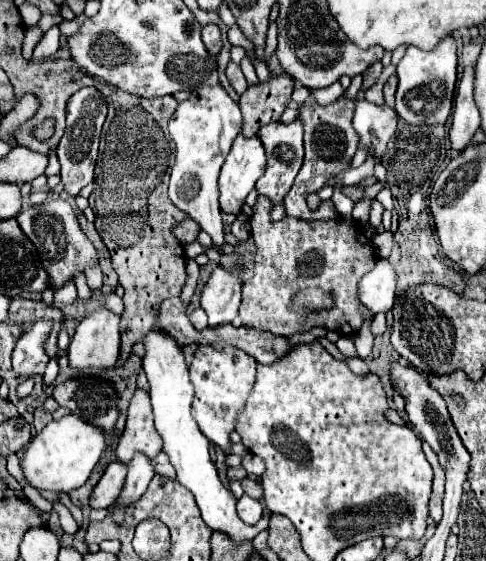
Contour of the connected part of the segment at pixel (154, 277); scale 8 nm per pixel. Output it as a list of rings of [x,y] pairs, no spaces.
[[[92,78],[92,86],[98,86],[106,94],[108,102],[108,116],[106,124],[102,128],[100,138],[100,154],[96,160],[96,176],[94,176],[94,192],[90,194],[90,208],[96,212],[96,230],[102,236],[104,244],[110,250],[112,266],[120,276],[120,284],[124,288],[124,304],[126,312],[120,320],[120,356],[116,368],[122,368],[126,360],[132,354],[132,346],[142,342],[144,332],[148,332],[156,322],[156,308],[172,296],[180,296],[186,270],[184,270],[184,250],[182,244],[172,236],[170,228],[176,226],[180,220],[186,218],[184,212],[180,212],[168,198],[168,178],[174,164],[174,148],[172,140],[168,136],[168,120],[174,114],[178,102],[174,96],[162,96],[162,98],[140,98],[132,96],[128,92],[122,92],[118,88],[112,88],[110,84],[96,82]]]

